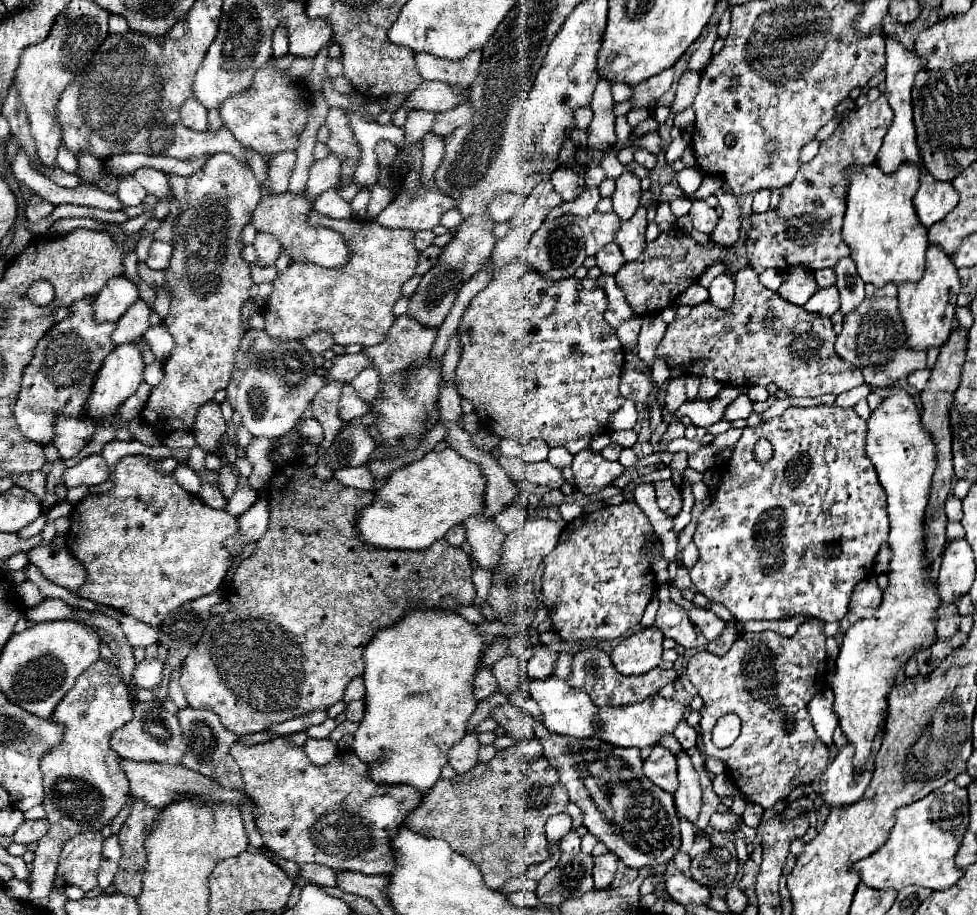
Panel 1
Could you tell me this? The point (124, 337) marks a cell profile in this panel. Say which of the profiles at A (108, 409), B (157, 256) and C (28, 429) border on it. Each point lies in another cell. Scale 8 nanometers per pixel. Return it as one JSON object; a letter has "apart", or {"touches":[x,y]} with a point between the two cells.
{"A":{"touches":[125,343]},"B":"apart","C":{"touches":[111,334]}}

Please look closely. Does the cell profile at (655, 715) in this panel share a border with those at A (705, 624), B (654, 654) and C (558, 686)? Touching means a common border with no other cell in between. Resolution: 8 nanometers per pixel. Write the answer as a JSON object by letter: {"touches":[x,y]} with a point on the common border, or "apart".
{"A":"apart","B":"apart","C":{"touches":[594,721]}}

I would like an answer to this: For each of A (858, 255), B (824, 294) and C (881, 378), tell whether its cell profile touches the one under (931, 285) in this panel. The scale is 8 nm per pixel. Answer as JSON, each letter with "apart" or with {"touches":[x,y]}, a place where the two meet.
{"A":{"touches":[924,269]},"B":"apart","C":{"touches":[904,325]}}

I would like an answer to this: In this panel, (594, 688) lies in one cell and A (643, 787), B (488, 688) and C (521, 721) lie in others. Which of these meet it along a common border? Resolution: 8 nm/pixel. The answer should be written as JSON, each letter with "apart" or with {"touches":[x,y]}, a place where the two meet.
{"A":"apart","B":"apart","C":"apart"}

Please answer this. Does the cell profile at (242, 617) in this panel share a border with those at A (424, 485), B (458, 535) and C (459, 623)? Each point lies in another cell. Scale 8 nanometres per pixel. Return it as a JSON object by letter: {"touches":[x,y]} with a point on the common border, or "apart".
{"A":{"touches":[381,548]},"B":{"touches":[449,543]},"C":{"touches":[396,623]}}

